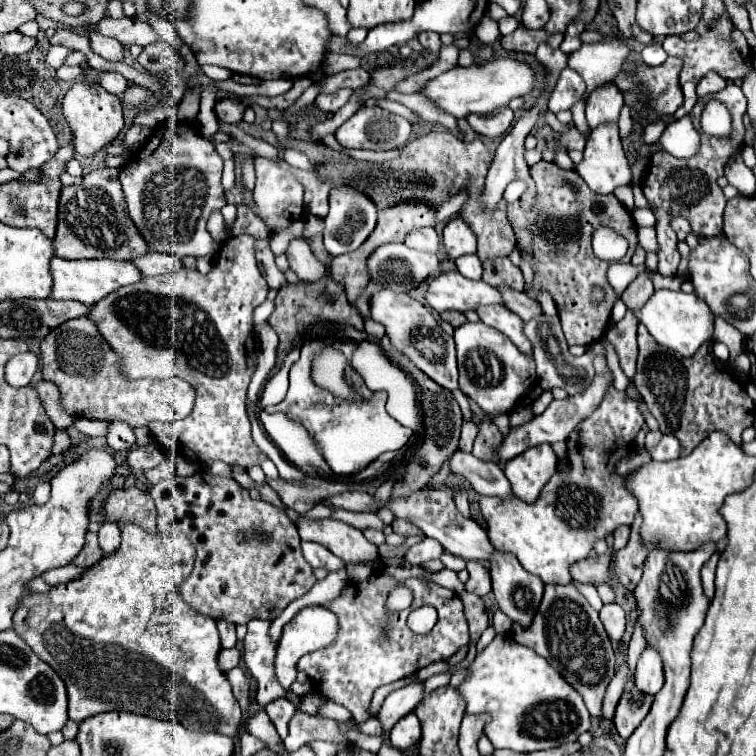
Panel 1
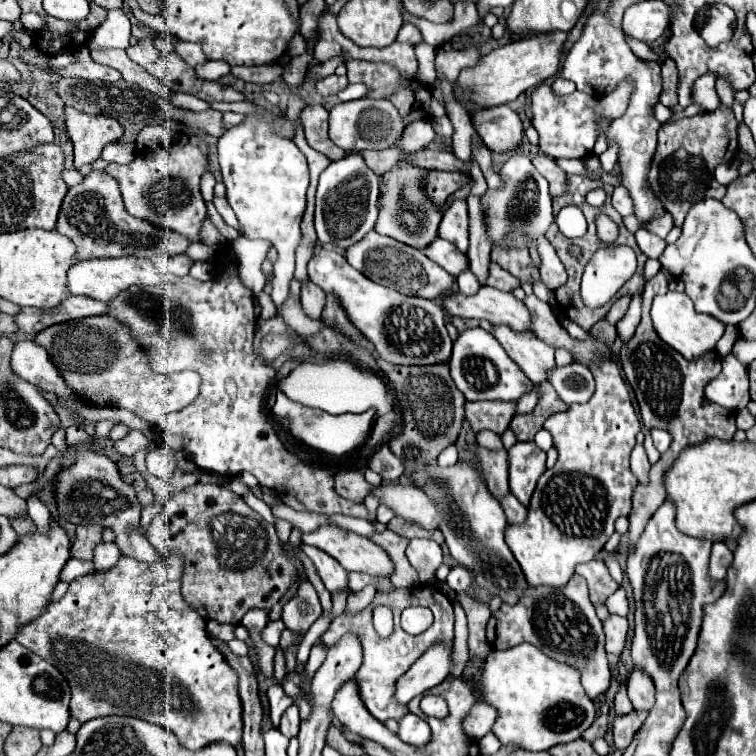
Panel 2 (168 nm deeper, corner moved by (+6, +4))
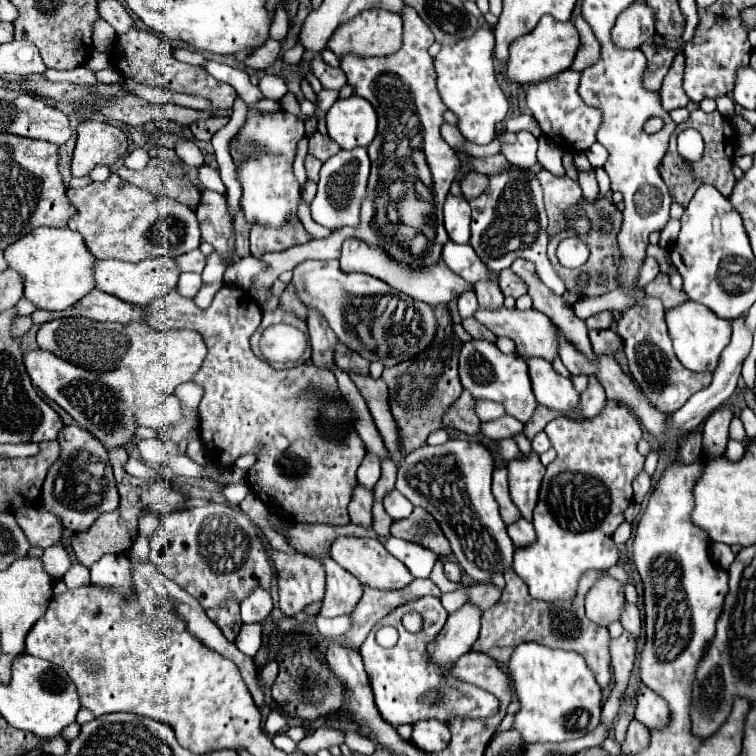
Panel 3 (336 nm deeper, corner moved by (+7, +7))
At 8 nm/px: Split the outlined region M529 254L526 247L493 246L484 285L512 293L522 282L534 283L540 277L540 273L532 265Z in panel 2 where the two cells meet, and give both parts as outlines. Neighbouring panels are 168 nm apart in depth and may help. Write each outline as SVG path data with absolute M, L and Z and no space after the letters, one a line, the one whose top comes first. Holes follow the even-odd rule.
M493 246L490 262L496 262L504 270L516 276L520 283L534 283L540 277L539 270L532 265L530 253L526 247Z
M490 262L487 279L484 285L497 287L502 292L513 292L515 288L520 286L520 280L516 276L512 276L510 272L504 270L496 262Z

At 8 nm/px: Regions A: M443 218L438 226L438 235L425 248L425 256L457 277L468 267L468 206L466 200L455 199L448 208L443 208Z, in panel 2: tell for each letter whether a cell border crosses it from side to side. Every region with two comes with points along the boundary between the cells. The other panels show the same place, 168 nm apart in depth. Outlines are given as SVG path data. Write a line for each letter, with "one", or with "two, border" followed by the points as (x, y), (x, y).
A: two, border (437, 235), (450, 241), (461, 252), (465, 253)

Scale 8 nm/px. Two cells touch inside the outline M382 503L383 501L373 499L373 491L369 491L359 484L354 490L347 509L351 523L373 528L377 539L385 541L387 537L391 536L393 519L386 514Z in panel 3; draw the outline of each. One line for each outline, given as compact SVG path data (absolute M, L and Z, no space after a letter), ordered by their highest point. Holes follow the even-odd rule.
M358 485L348 505L348 513L351 523L373 528L373 491Z
M374 499L373 503L373 531L377 534L377 539L385 541L387 537L391 536L391 526L393 519L386 514L383 501Z

